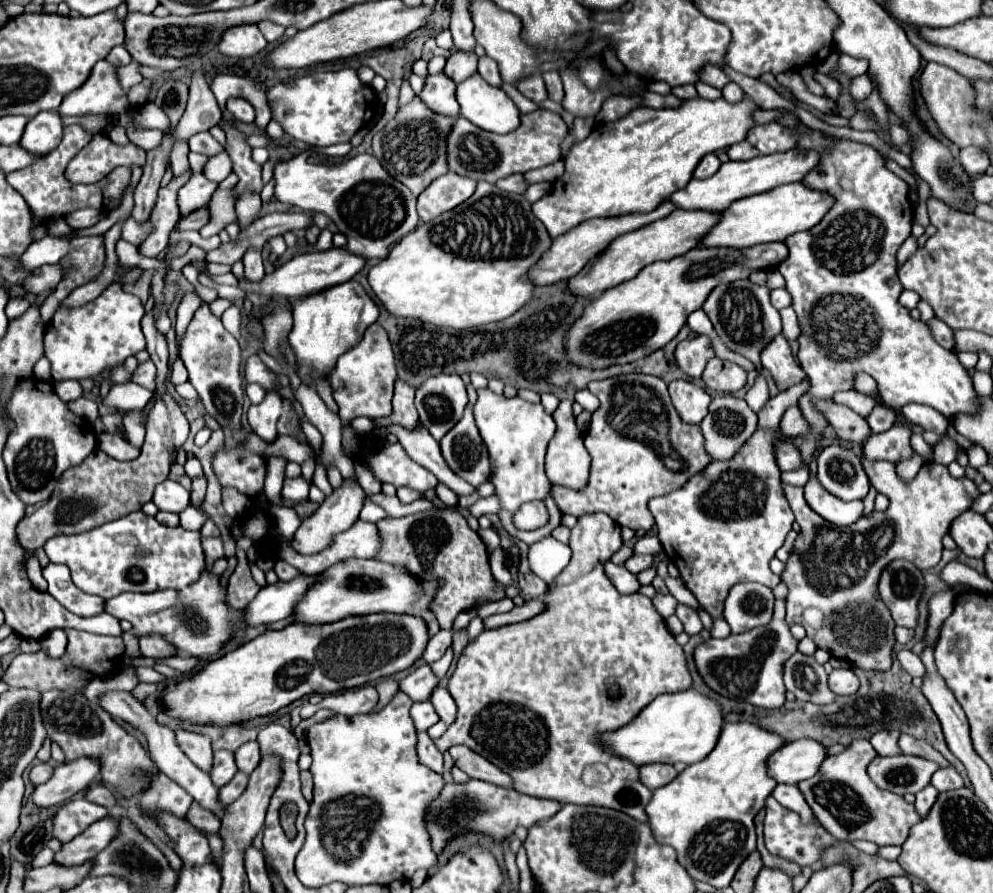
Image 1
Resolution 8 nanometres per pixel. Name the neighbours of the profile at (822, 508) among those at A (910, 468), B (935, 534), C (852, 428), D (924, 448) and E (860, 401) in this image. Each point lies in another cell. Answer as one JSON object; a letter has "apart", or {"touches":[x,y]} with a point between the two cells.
{"A":"apart","B":{"touches":[823,517]},"C":"apart","D":"apart","E":"apart"}

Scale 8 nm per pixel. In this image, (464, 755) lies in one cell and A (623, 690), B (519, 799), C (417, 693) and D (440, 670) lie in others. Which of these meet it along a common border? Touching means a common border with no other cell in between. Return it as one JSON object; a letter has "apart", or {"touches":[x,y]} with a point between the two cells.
{"A":{"touches":[485,759]},"B":{"touches":[491,783]},"C":"apart","D":"apart"}

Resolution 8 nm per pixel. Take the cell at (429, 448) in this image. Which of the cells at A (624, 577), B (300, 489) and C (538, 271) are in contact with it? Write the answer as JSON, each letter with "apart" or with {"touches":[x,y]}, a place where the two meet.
{"A":"apart","B":"apart","C":"apart"}

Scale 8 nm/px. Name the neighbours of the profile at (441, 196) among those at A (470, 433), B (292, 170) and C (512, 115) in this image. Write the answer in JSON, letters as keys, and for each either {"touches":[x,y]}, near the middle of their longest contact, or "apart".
{"A":"apart","B":{"touches":[416,210]},"C":"apart"}

